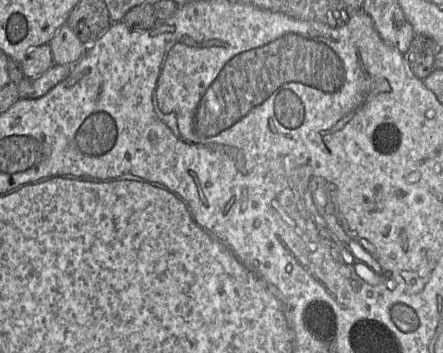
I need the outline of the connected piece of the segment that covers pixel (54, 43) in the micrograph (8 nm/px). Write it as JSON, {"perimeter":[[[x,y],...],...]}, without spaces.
{"perimeter":[[[67,24],[56,31],[49,45],[56,65],[74,65],[81,59],[87,48]]]}

